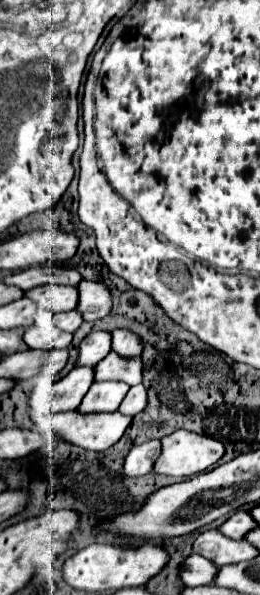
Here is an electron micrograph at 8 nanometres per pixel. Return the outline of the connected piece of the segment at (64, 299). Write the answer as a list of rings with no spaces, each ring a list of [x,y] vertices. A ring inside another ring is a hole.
[[[43,284],[43,286],[37,286],[29,292],[25,292],[25,296],[33,298],[33,302],[39,308],[49,310],[51,314],[67,312],[67,310],[73,310],[77,306],[77,288],[75,286]]]

